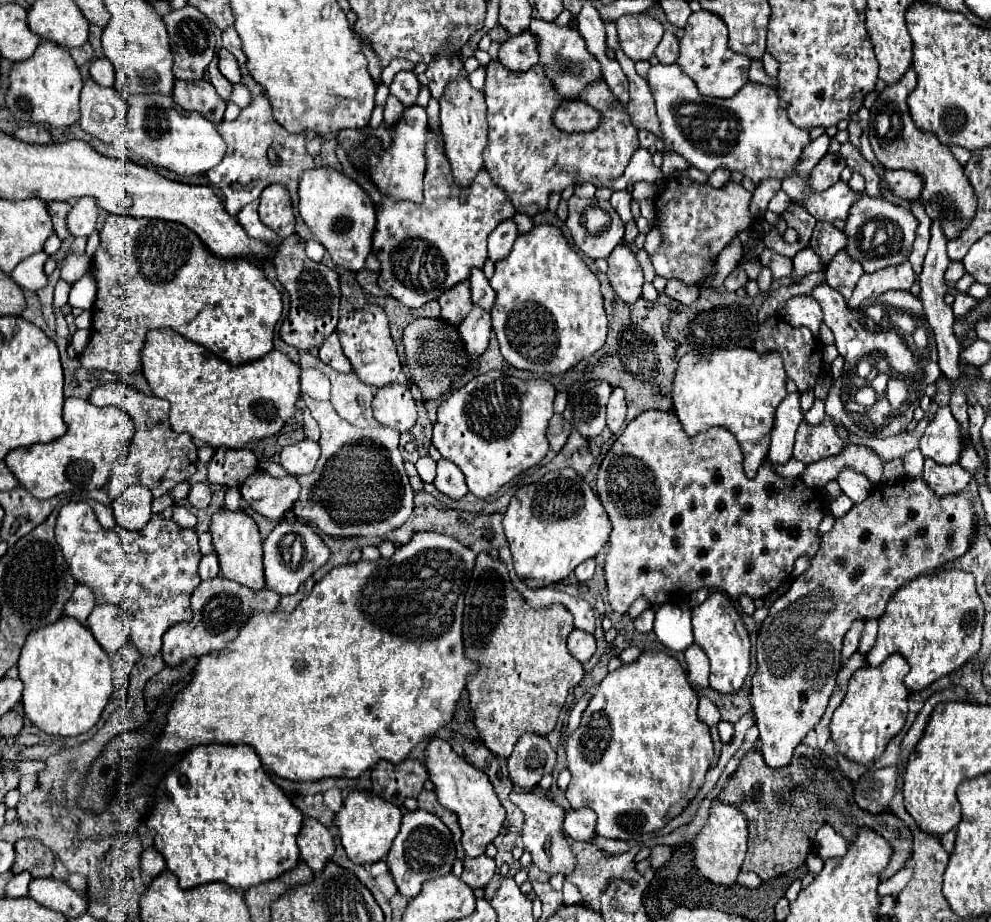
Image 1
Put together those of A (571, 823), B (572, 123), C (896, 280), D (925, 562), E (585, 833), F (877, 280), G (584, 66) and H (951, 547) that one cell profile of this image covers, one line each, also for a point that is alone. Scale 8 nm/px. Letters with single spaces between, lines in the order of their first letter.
A E
B
C F
D H
G

